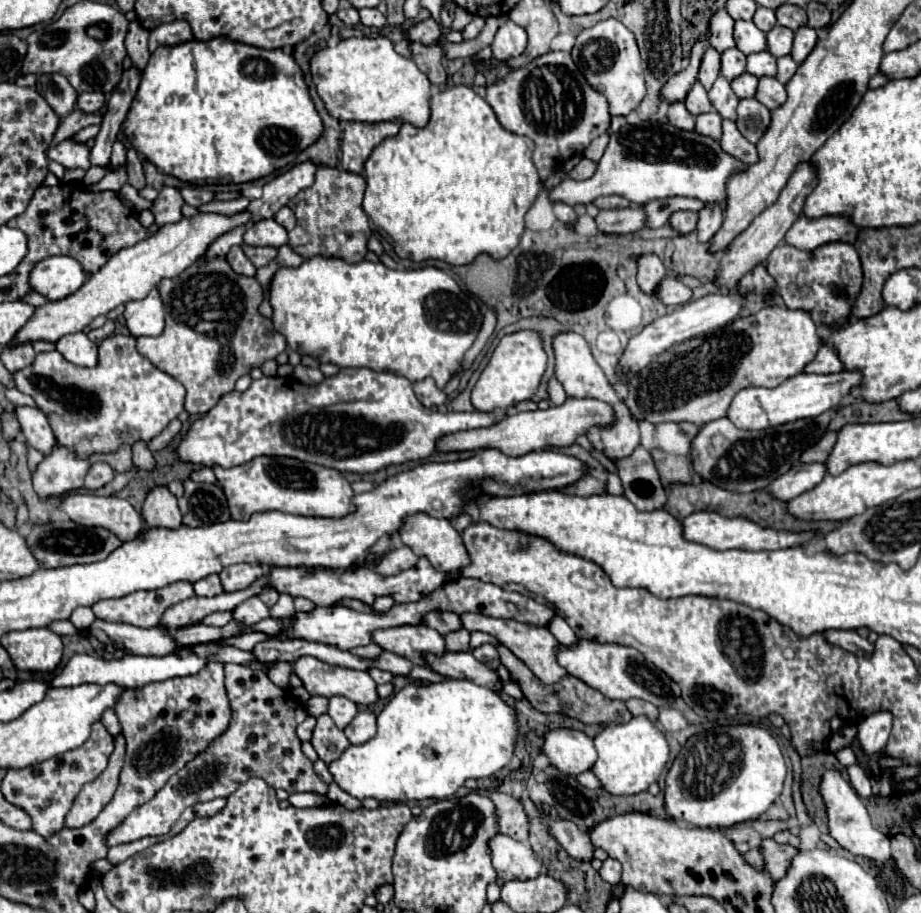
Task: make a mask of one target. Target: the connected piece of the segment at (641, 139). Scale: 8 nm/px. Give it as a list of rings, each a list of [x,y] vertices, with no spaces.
[[[643,122],[641,126],[625,126],[617,134],[611,134],[605,154],[597,162],[597,172],[591,178],[575,182],[573,178],[565,176],[559,186],[553,186],[547,194],[551,202],[563,202],[569,206],[587,206],[603,194],[619,194],[639,206],[667,196],[697,198],[701,202],[721,202],[727,196],[727,178],[743,168],[745,166],[723,152],[719,148],[719,142],[713,138],[697,134],[695,130],[685,132],[671,124]]]

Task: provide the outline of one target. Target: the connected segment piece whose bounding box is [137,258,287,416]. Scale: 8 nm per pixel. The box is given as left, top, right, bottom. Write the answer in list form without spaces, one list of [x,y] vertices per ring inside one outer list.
[[[213,258],[207,262],[197,260],[179,276],[163,278],[163,282],[159,282],[159,292],[167,316],[165,330],[159,336],[139,336],[137,350],[159,370],[167,372],[185,386],[185,410],[193,416],[207,414],[207,410],[211,410],[223,394],[229,394],[235,388],[235,382],[241,376],[249,374],[251,368],[257,368],[265,360],[273,360],[287,350],[283,334],[279,334],[273,328],[273,322],[269,318],[263,318],[257,310],[263,302],[263,288],[259,286],[259,282],[255,282],[255,278],[235,274],[225,258]]]

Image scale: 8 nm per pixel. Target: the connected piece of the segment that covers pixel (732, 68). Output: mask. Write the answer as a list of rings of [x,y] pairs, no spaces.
[[[729,48],[721,54],[721,74],[733,80],[745,72],[745,54],[737,48]]]

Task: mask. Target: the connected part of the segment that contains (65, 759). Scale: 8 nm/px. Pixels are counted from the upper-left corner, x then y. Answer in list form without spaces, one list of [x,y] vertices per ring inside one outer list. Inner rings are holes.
[[[95,722],[95,726],[91,726],[89,740],[83,746],[69,750],[61,756],[49,758],[41,764],[33,764],[21,770],[7,770],[1,782],[1,792],[7,798],[7,802],[25,810],[31,816],[35,832],[39,832],[41,836],[51,836],[63,828],[65,816],[71,810],[71,804],[83,788],[83,784],[95,780],[107,768],[111,752],[113,736],[105,730],[101,722]]]

